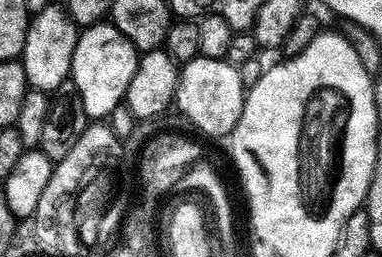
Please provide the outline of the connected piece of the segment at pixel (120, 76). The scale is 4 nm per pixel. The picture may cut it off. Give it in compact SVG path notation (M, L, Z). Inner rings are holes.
M113 24L89 25L79 33L73 51L70 80L75 82L81 103L85 103L88 118L110 118L113 107L124 104L129 82L133 79L133 71L137 71L140 56L139 50Z

